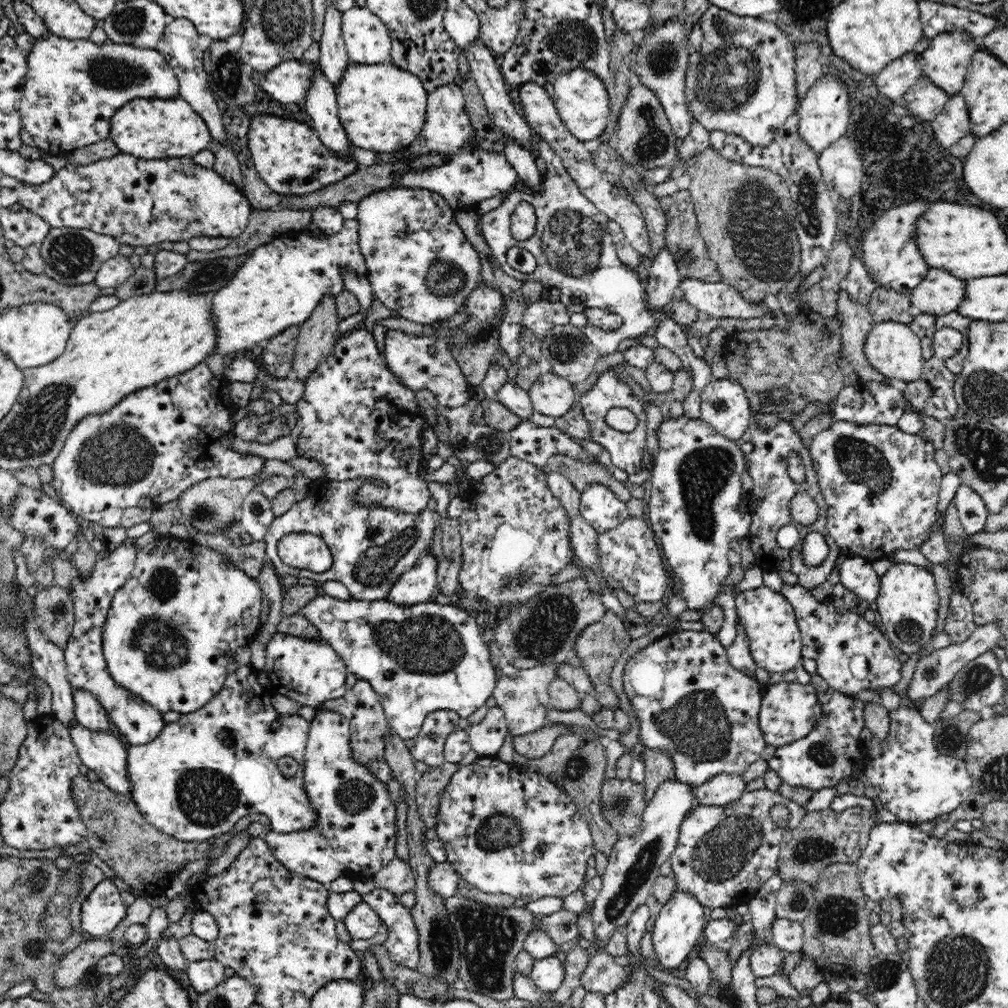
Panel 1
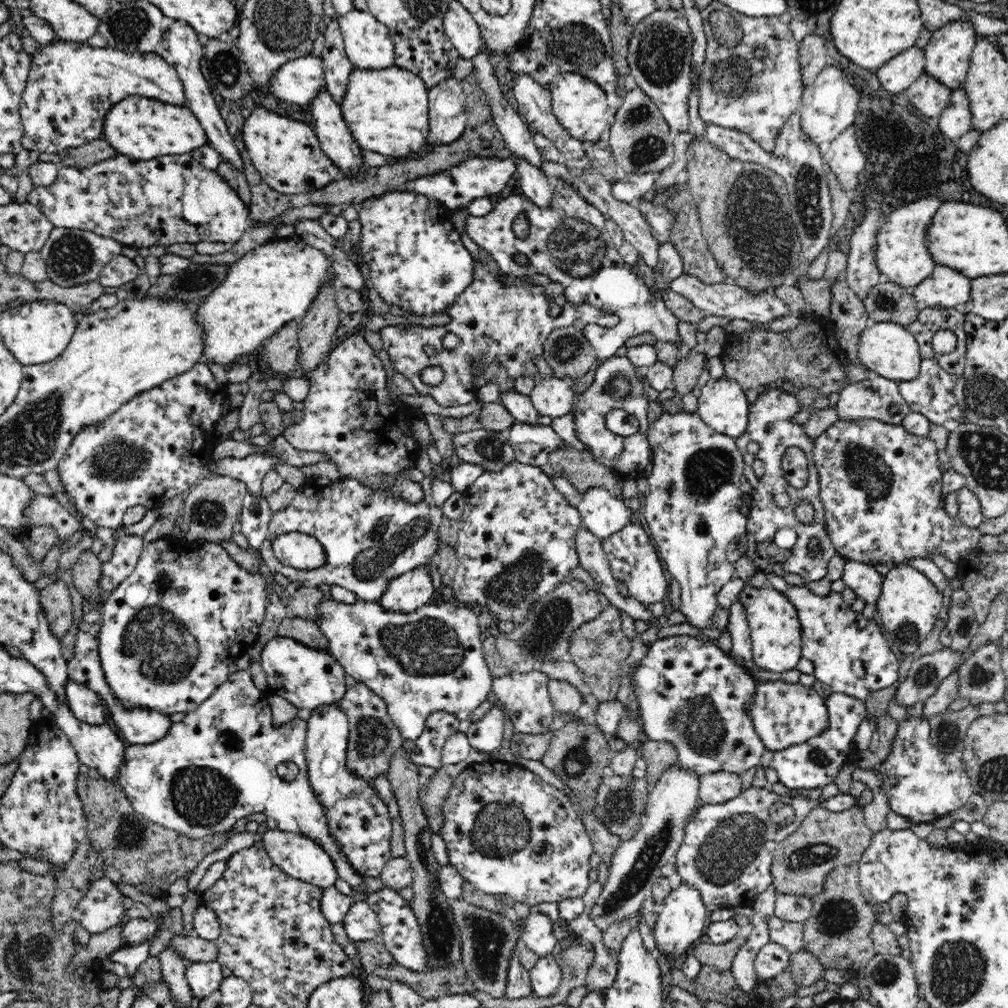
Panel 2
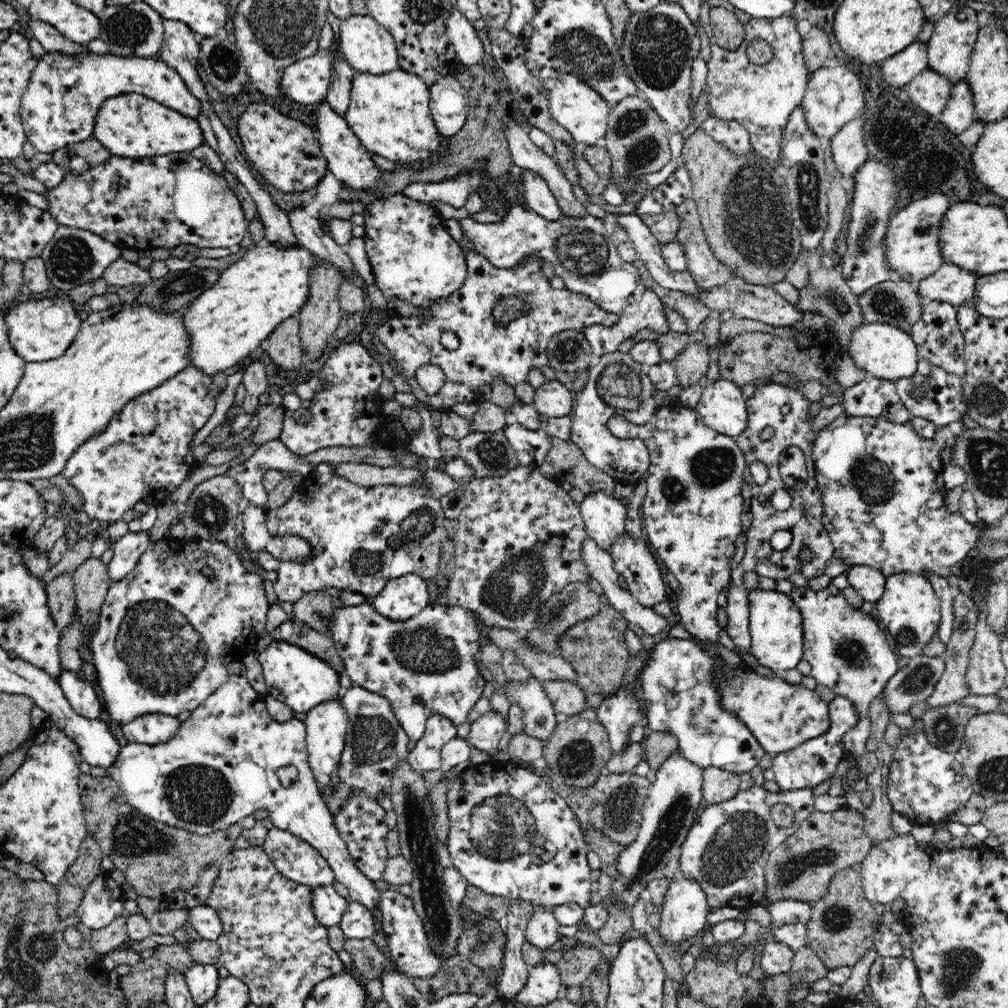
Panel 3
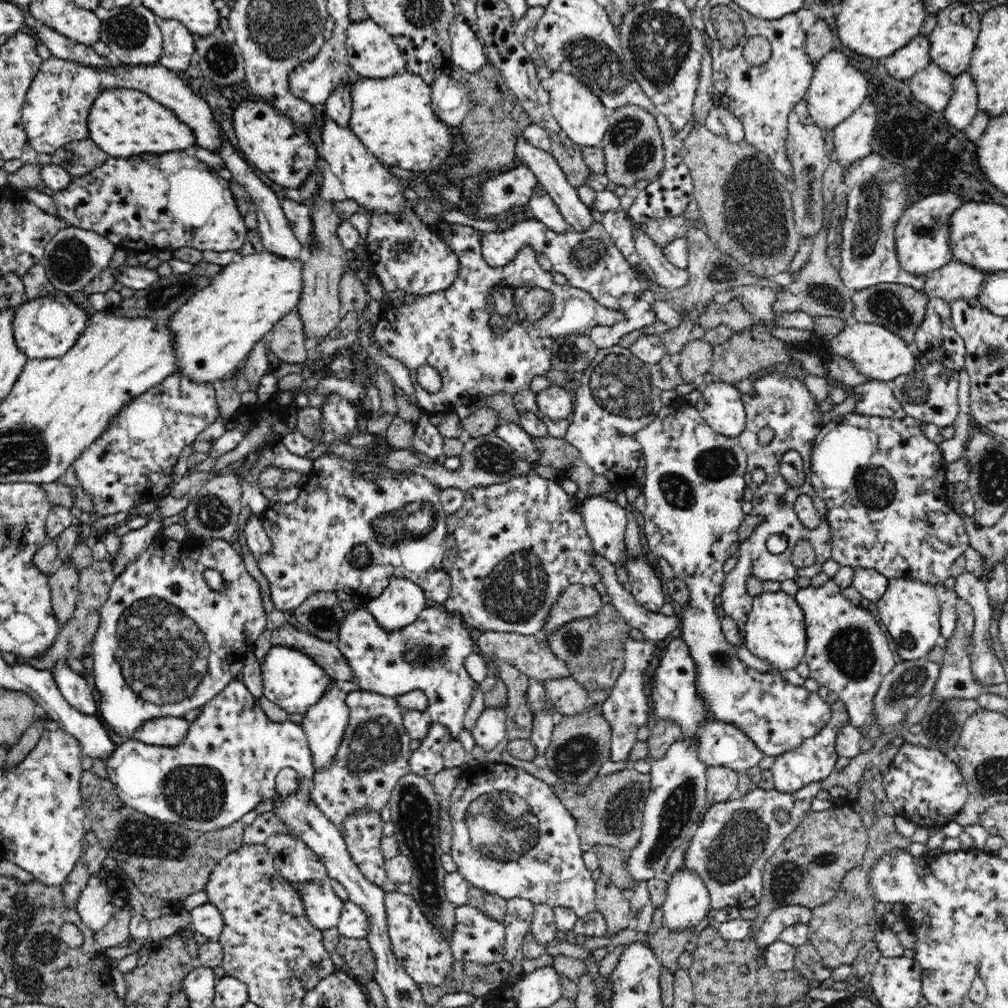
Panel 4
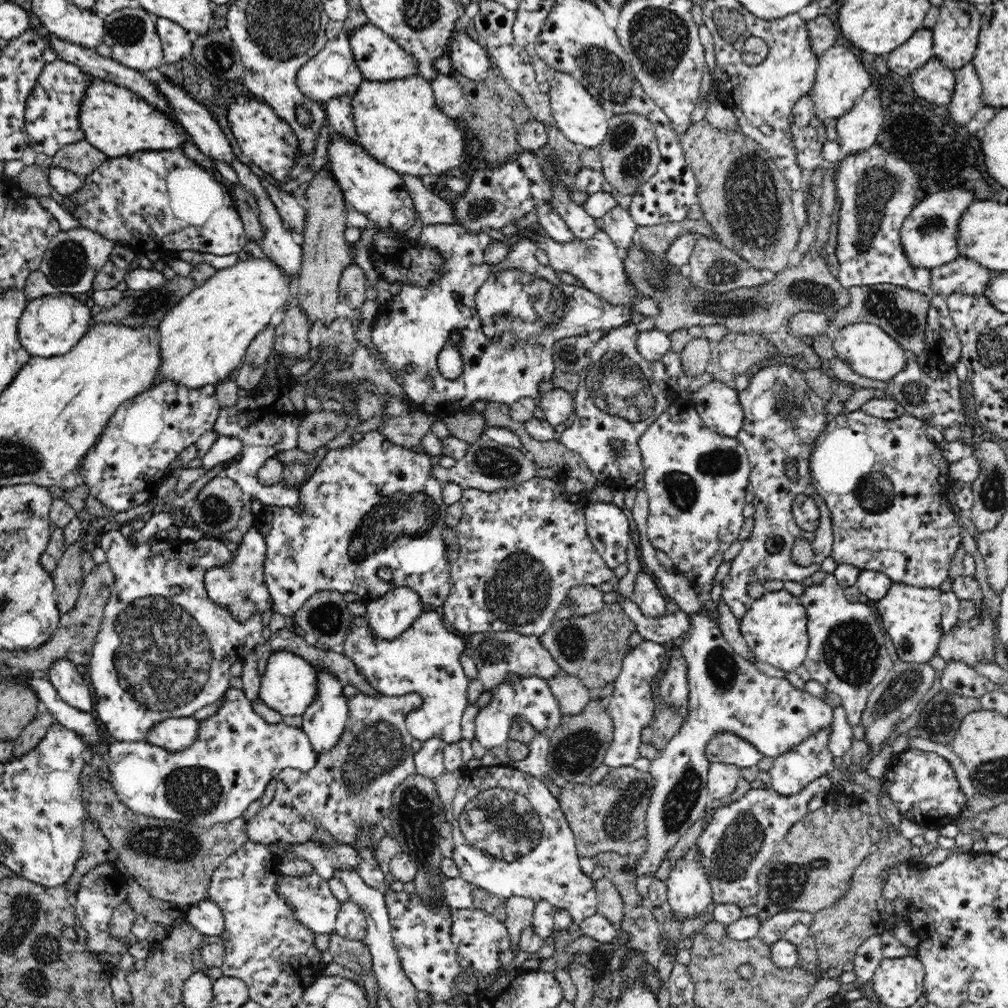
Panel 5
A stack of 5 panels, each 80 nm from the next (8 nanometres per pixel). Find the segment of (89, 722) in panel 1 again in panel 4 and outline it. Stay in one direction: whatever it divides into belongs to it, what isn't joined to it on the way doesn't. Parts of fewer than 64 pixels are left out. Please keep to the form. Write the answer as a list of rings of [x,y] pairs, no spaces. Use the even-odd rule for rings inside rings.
[[[58,661],[51,672],[66,702],[84,714],[97,714],[97,697],[94,696],[83,674],[71,670],[66,661]]]

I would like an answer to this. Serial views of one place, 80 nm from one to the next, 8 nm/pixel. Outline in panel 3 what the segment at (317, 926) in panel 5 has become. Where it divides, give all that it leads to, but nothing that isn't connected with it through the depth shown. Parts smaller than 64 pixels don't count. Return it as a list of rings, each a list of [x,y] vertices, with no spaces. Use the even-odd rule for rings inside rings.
[[[332,885],[312,887],[311,890],[312,911],[316,921],[326,928],[339,926],[350,900],[337,894]]]

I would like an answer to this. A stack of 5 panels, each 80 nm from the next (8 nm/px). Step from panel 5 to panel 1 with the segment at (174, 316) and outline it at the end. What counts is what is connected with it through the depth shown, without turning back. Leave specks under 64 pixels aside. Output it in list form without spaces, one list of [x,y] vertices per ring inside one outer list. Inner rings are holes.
[[[357,219],[345,220],[338,234],[329,235],[322,241],[301,231],[278,236],[268,244],[255,248],[245,258],[246,260],[242,260],[242,266],[229,278],[228,284],[210,295],[210,319],[216,333],[216,344],[212,354],[220,354],[222,357],[242,350],[251,350],[260,340],[270,340],[286,328],[301,325],[304,320],[308,320],[310,312],[316,308],[324,294],[335,297],[345,289],[340,275],[342,266],[347,266],[362,275],[367,272],[365,258],[359,247]]]

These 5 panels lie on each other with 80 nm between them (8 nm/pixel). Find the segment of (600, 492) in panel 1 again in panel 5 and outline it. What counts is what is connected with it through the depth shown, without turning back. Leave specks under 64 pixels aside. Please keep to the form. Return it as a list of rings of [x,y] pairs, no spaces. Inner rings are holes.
[[[586,501],[588,535],[598,554],[610,568],[627,562],[628,544],[632,542],[625,513],[614,503]]]

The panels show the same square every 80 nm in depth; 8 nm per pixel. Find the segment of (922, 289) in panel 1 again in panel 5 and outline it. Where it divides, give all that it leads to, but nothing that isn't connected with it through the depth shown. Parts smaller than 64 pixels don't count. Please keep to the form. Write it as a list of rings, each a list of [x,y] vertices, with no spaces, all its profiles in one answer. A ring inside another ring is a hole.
[[[959,256],[948,264],[934,267],[931,273],[934,295],[946,296],[952,292],[983,294],[997,272],[982,266],[977,260]]]

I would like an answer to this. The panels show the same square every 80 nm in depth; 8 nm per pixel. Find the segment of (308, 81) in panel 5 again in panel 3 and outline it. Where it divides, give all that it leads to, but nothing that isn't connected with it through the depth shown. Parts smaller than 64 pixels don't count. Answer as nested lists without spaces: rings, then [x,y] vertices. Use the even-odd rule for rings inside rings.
[[[328,11],[327,22],[329,22],[333,28],[333,43],[327,48],[320,50],[318,54],[314,54],[314,56],[293,62],[289,67],[286,67],[283,72],[281,82],[283,94],[297,104],[307,105],[323,103],[327,98],[327,90],[329,89],[330,81],[333,78],[335,64],[340,59],[344,59],[342,53],[342,34],[340,34],[342,20],[332,14],[332,12]]]

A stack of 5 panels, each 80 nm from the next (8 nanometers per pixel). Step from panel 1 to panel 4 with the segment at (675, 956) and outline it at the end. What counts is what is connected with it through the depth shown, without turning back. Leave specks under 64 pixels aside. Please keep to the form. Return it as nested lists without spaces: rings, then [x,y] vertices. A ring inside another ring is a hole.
[[[682,867],[667,879],[666,899],[660,908],[670,931],[700,928],[709,921],[710,892],[692,868]]]

